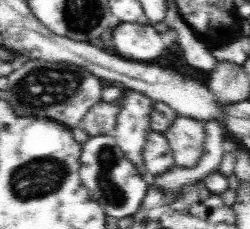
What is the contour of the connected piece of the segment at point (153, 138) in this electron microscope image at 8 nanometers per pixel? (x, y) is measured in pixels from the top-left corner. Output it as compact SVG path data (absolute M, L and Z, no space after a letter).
M150 130L147 133L142 160L144 160L148 175L162 175L176 166L167 137L158 131Z

